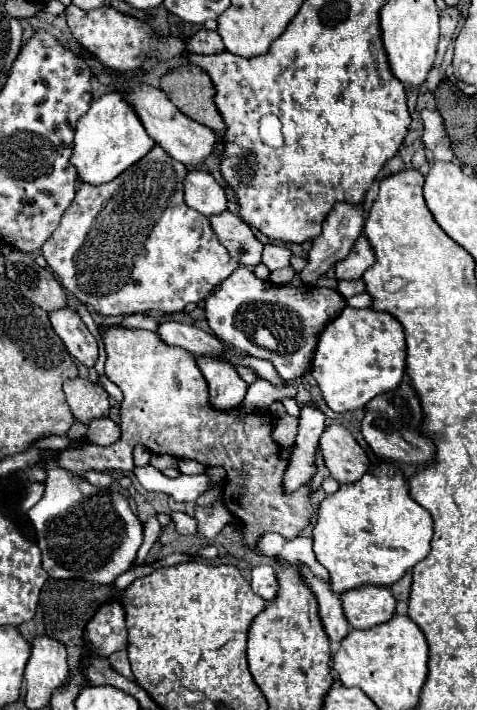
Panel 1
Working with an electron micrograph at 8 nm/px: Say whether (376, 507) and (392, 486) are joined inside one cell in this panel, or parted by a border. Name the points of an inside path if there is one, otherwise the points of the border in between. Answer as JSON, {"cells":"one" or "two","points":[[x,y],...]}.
{"cells":"one","points":[[392,506]]}

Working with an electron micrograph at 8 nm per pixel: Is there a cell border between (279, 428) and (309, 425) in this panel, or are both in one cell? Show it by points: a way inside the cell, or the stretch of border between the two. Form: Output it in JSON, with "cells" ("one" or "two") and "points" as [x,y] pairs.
{"cells":"two","points":[[293,447],[295,445],[296,437],[298,434],[299,419]]}

